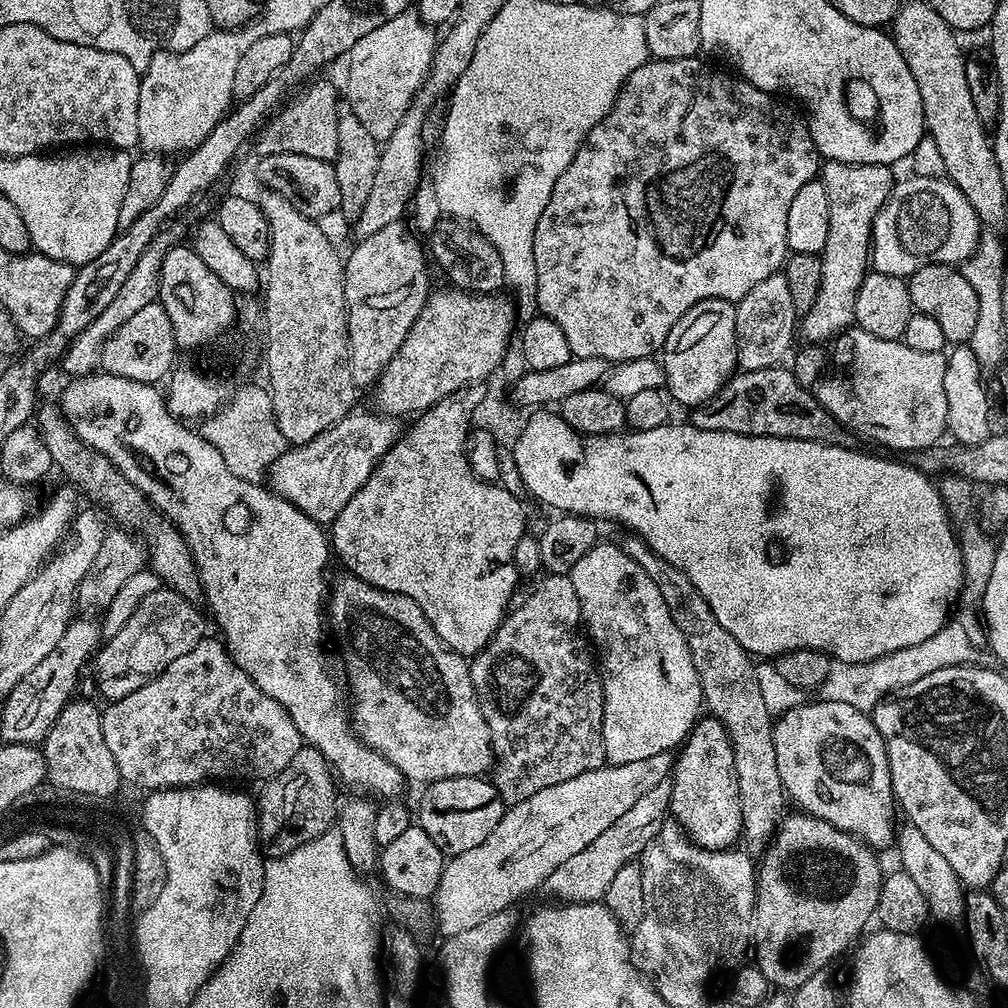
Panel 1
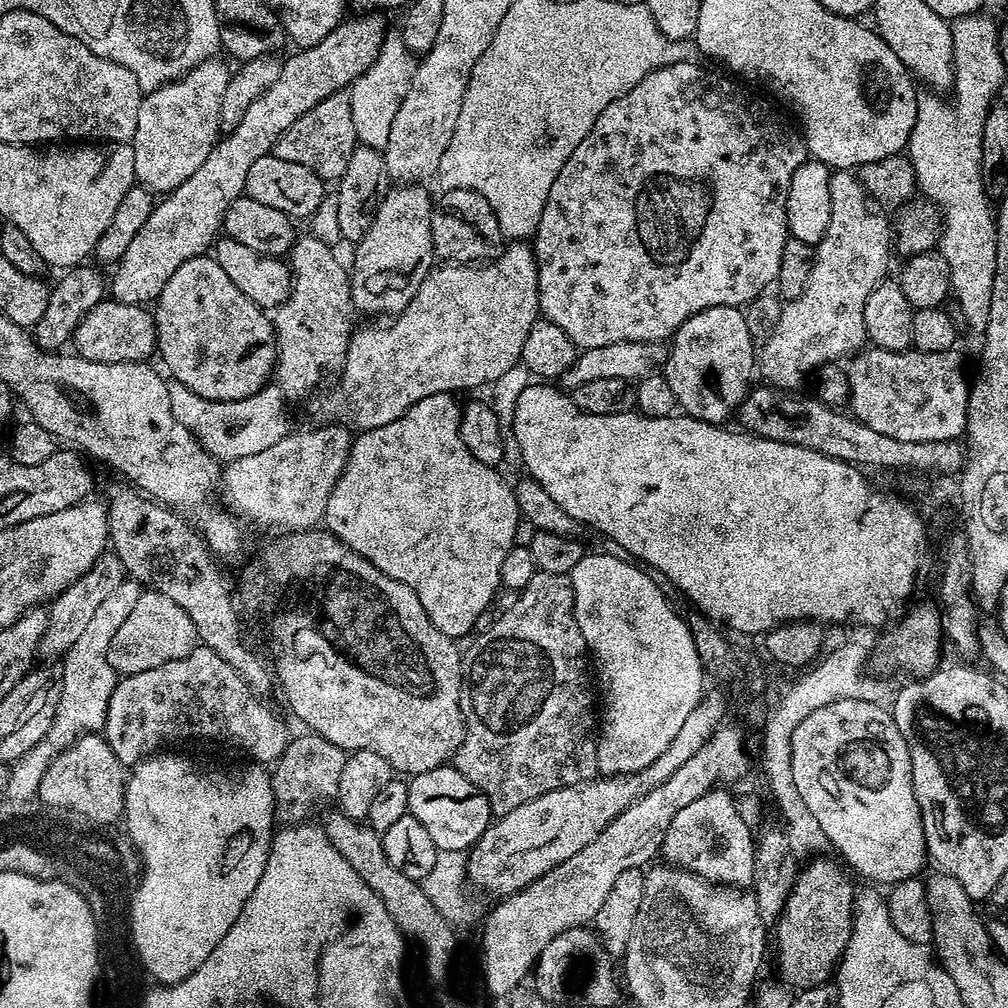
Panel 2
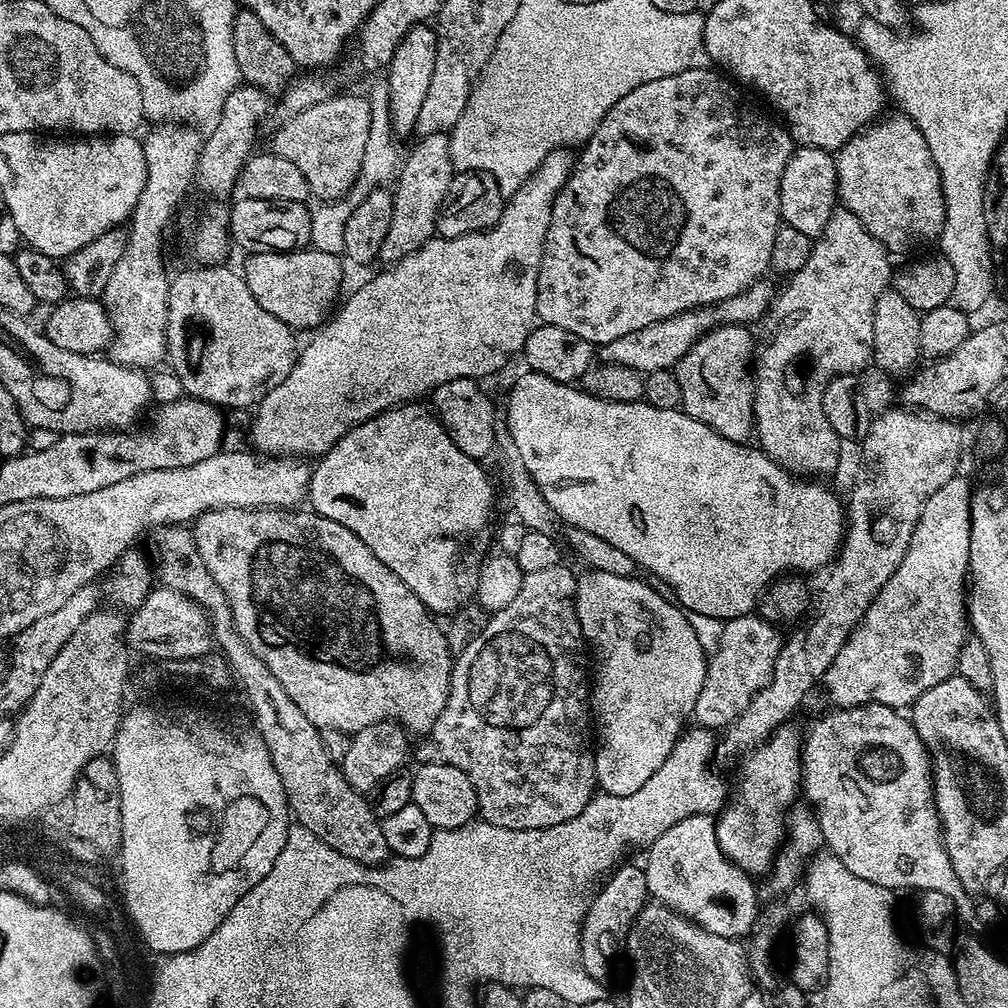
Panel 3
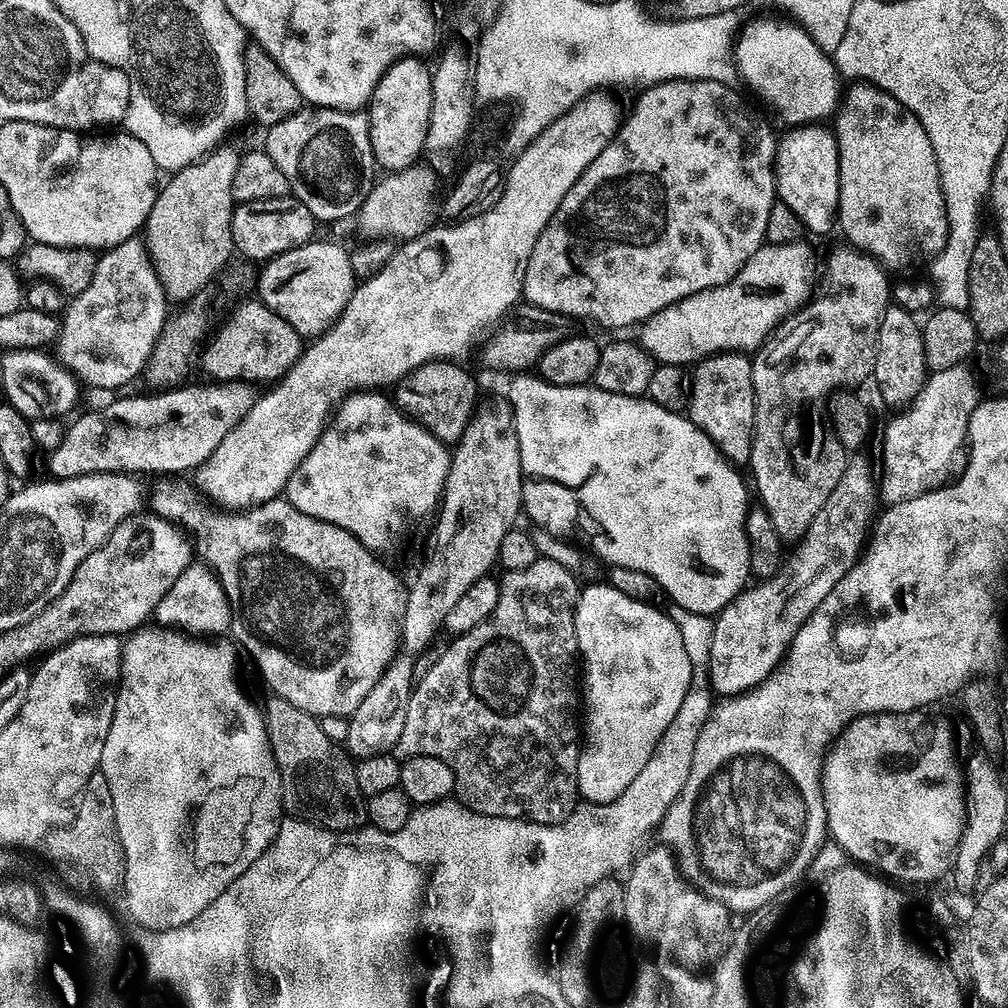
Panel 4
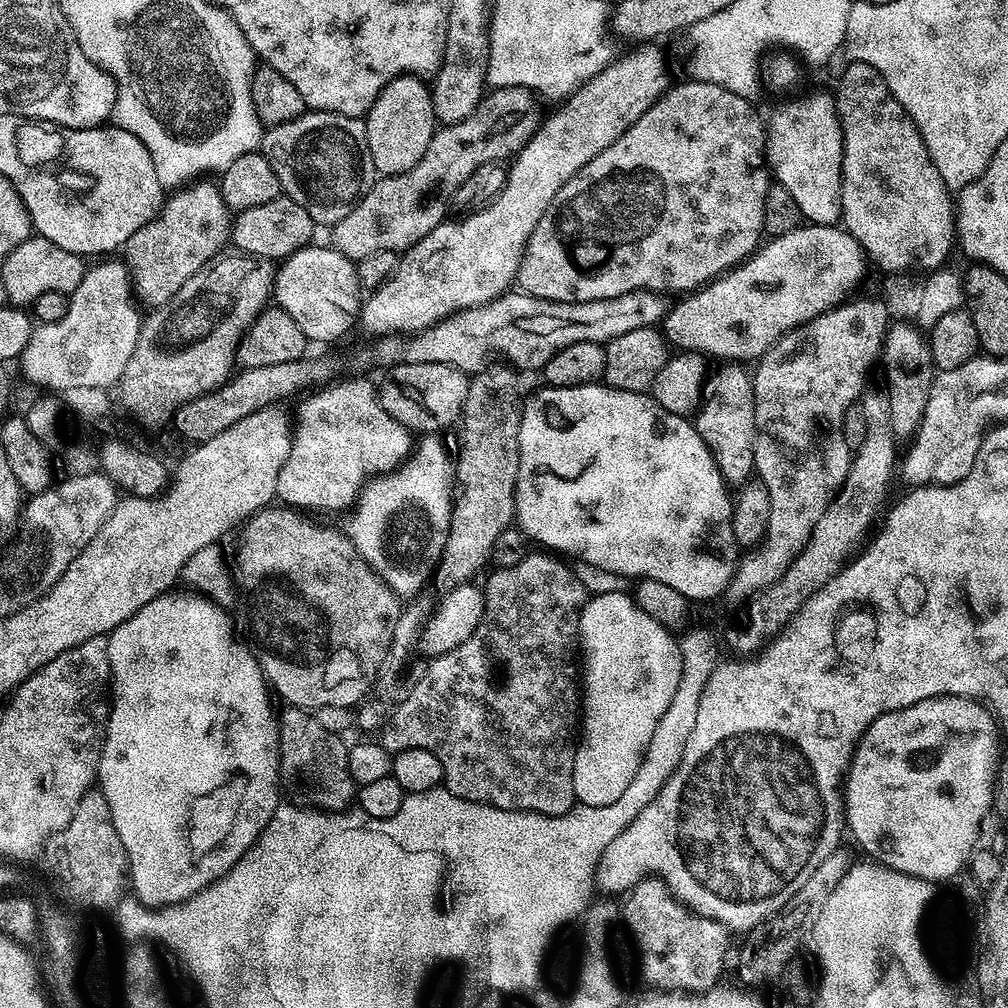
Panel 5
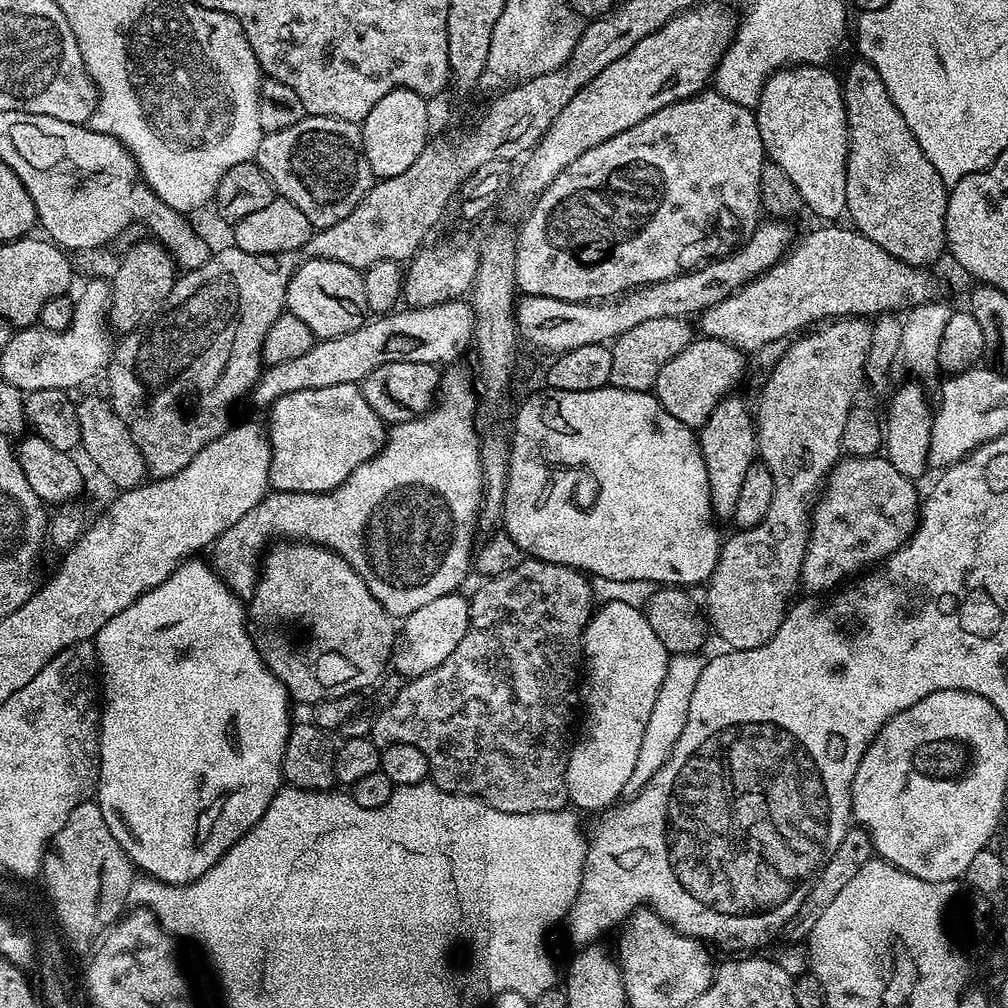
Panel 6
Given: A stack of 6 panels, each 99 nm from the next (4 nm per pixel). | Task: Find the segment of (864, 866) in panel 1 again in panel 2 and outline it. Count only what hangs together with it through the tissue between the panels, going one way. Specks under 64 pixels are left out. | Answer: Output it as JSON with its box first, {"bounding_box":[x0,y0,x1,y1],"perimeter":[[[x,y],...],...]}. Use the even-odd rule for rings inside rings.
{"bounding_box":[774,858,857,990],"perimeter":[[[826,858],[809,859],[796,873],[792,892],[774,925],[779,975],[796,990],[823,985],[835,973],[852,933],[857,885],[852,885],[853,877],[839,859],[822,859]]]}

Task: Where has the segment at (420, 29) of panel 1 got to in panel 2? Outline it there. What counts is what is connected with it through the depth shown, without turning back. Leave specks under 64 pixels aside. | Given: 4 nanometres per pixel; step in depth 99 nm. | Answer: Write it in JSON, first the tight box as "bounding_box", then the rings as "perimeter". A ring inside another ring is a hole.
{"bounding_box":[348,33,415,151],"perimeter":[[[387,33],[379,48],[378,58],[348,90],[355,134],[360,144],[383,151],[390,138],[391,123],[394,122],[394,117],[398,114],[398,107],[401,106],[402,98],[413,78],[415,65],[415,57],[404,44],[399,33]]]}

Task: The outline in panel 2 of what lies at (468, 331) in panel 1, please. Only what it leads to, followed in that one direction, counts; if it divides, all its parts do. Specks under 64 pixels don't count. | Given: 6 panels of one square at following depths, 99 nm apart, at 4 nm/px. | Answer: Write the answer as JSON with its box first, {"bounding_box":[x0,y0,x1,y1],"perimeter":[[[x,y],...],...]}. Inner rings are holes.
{"bounding_box":[308,243,539,433],"perimeter":[[[509,243],[495,260],[481,264],[441,263],[433,267],[422,286],[418,286],[418,294],[414,294],[406,310],[385,323],[388,324],[385,328],[380,325],[383,323],[376,322],[373,328],[357,327],[353,331],[348,340],[344,367],[338,373],[340,385],[333,390],[332,396],[317,395],[309,399],[308,412],[317,416],[317,421],[342,424],[362,433],[394,422],[394,418],[410,410],[412,404],[422,402],[422,398],[430,398],[430,394],[460,394],[463,388],[483,389],[520,363],[526,334],[530,334],[539,316],[538,266],[531,243]]]}

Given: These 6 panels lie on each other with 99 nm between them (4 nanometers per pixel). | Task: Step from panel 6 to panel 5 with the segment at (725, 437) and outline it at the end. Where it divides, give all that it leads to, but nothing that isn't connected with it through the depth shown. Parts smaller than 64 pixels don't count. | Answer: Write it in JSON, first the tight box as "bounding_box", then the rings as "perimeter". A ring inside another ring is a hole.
{"bounding_box":[694,362,756,486],"perimeter":[[[724,362],[716,373],[705,379],[702,389],[703,400],[694,416],[694,423],[702,442],[710,450],[725,481],[732,486],[740,486],[753,475],[756,466],[756,395],[752,389],[752,376],[743,363]]]}

